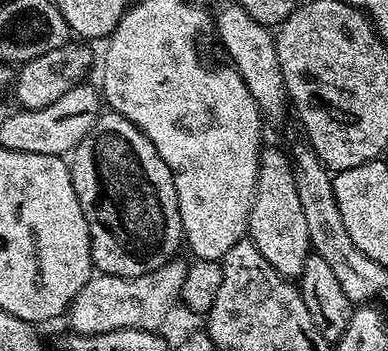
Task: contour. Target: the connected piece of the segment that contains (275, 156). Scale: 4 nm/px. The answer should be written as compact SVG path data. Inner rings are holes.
M263 148L262 157L258 160L258 186L254 192L254 202L250 212L249 240L272 263L276 272L287 279L301 278L304 271L306 258L311 256L310 236L308 235L308 223L304 219L304 211L300 207L300 195L296 195L296 179L294 178L294 166L291 158L286 157L278 149Z

